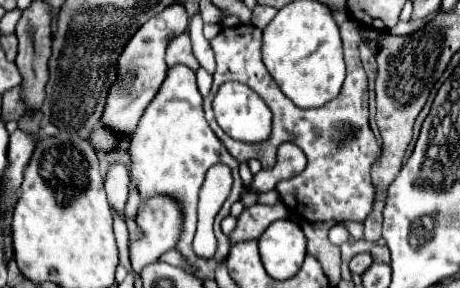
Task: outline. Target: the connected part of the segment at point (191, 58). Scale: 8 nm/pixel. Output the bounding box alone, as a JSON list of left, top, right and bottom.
[167,31,199,71]

